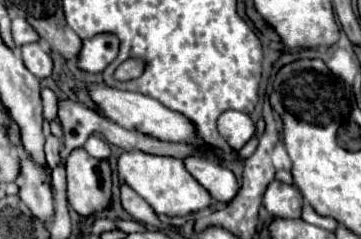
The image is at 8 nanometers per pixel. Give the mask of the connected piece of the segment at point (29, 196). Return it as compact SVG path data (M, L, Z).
M30 157L20 159L20 173L16 177L18 197L28 205L32 215L44 223L52 223L54 217L54 197L50 181L40 165Z

